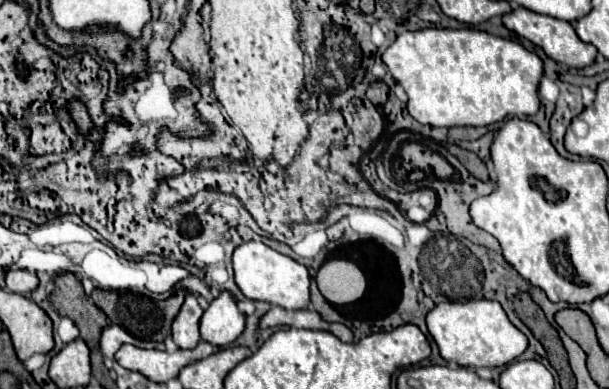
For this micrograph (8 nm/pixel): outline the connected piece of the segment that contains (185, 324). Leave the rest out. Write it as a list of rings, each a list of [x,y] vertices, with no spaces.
[[[186,294],[186,300],[172,322],[172,338],[178,348],[194,348],[200,340],[198,324],[202,318],[202,308],[194,294]]]

